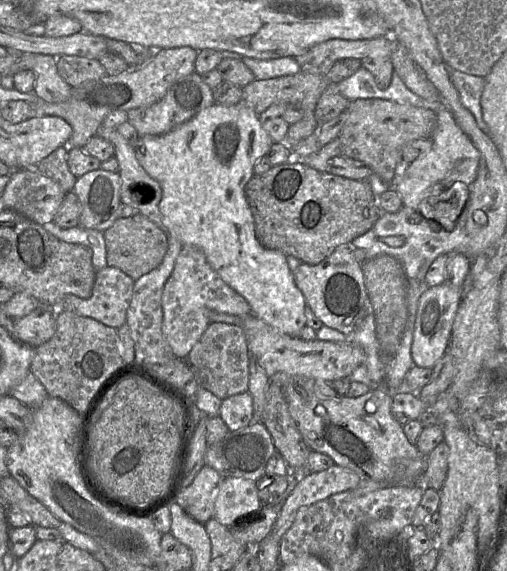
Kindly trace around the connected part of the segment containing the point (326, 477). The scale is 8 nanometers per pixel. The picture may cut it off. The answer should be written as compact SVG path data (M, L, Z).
M337 464L324 471L304 475L283 503L269 537L280 541L281 537L291 527L301 508L334 494L355 489L360 480L355 472Z

